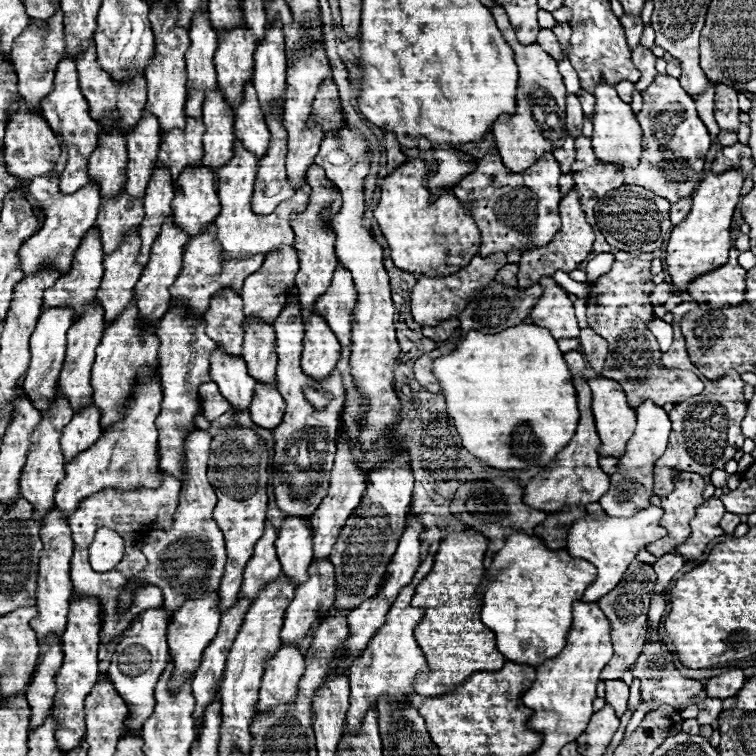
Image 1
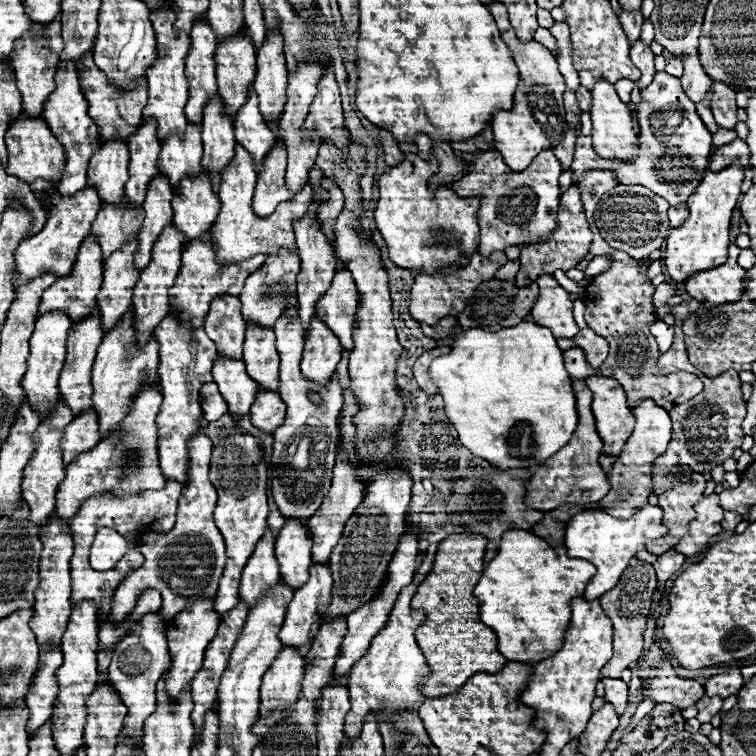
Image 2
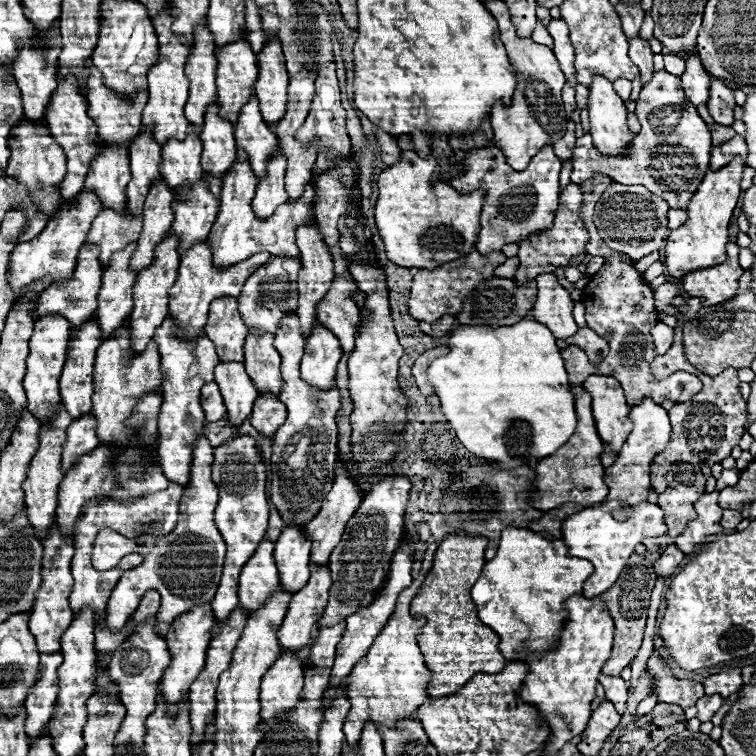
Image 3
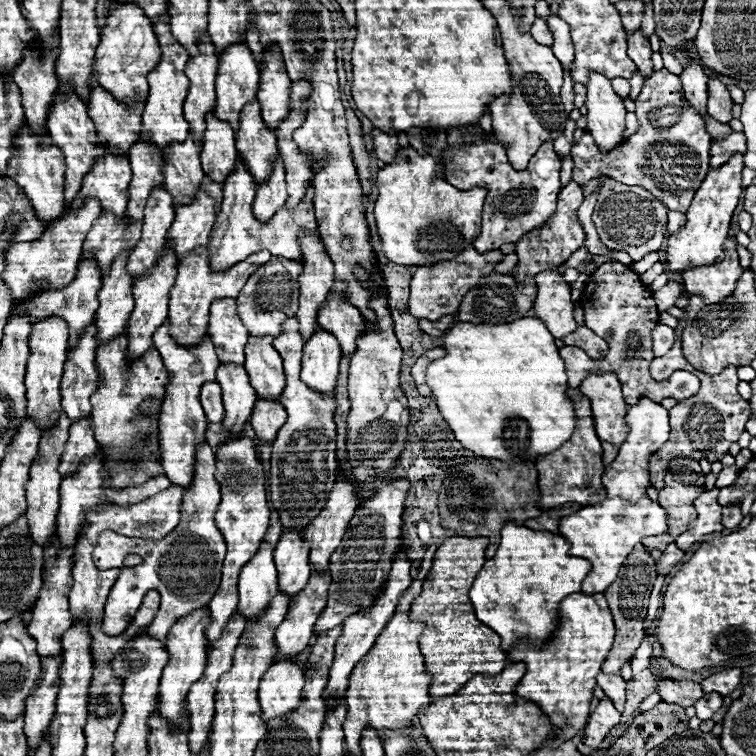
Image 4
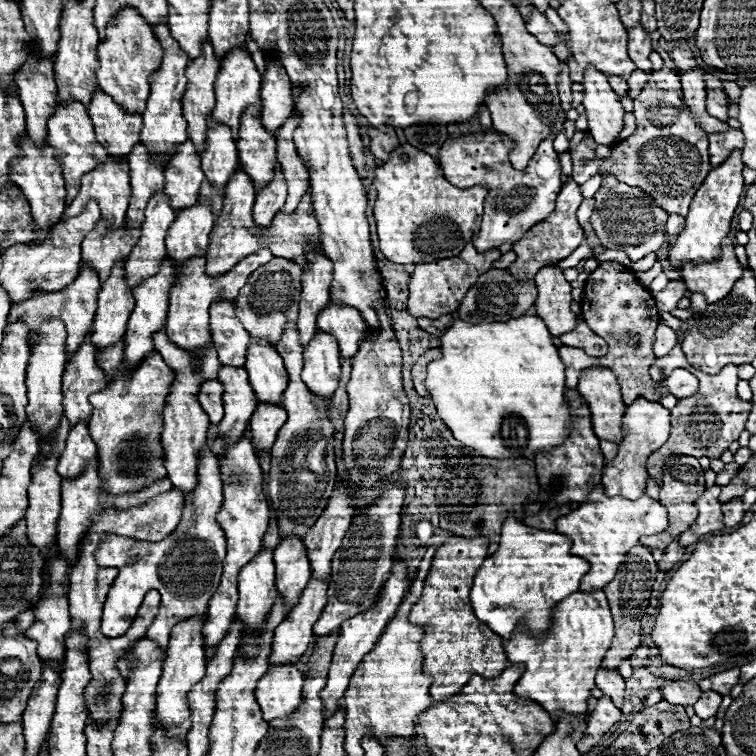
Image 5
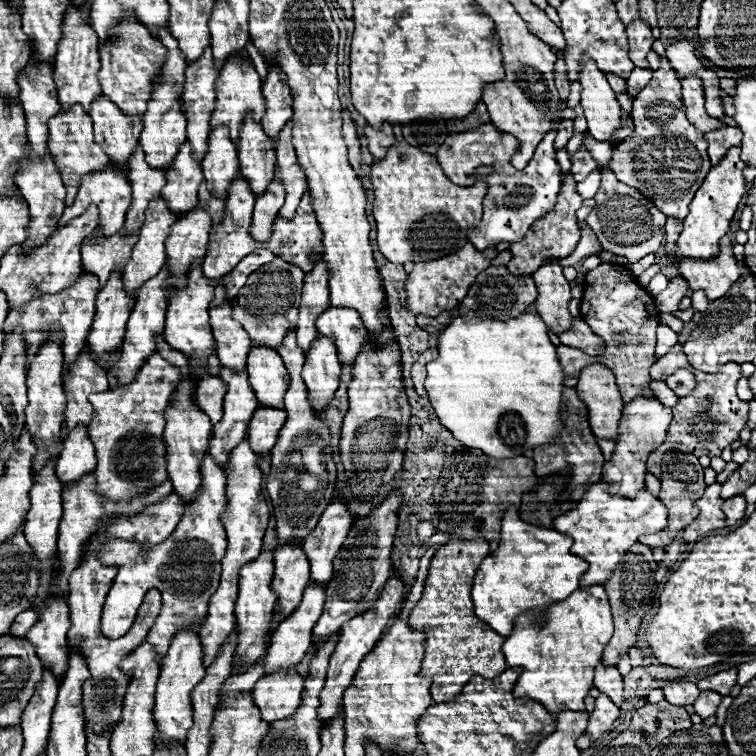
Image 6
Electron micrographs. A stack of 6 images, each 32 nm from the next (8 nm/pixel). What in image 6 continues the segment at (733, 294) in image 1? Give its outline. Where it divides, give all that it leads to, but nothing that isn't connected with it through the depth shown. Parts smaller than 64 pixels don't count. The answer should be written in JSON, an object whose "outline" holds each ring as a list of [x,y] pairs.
{"outline":[[[728,236],[720,238],[718,256],[714,256],[712,260],[682,258],[678,262],[678,270],[692,290],[706,290],[708,300],[716,300],[724,296],[740,276],[740,270],[732,256],[732,244]]]}

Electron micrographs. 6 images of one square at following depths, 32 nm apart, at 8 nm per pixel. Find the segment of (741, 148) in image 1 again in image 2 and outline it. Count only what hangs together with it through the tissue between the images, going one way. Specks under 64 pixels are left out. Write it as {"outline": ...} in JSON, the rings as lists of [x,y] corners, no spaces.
{"outline":[[[736,138],[730,144],[724,144],[724,146],[714,150],[714,154],[710,158],[710,170],[718,172],[720,168],[728,168],[728,164],[732,164],[736,160],[740,160],[740,164],[744,168],[750,168],[750,164],[748,164],[748,146],[740,138]]]}

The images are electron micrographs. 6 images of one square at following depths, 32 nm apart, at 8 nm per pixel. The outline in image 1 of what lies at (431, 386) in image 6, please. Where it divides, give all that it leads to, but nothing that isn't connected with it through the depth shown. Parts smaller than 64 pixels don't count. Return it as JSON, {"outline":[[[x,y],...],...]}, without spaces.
{"outline":[[[518,324],[498,334],[470,330],[458,338],[456,350],[436,358],[432,374],[440,382],[446,398],[446,412],[462,438],[462,444],[480,460],[500,470],[544,468],[556,458],[556,452],[572,440],[578,424],[578,400],[572,386],[572,374],[564,362],[556,340],[546,328],[536,324]]]}

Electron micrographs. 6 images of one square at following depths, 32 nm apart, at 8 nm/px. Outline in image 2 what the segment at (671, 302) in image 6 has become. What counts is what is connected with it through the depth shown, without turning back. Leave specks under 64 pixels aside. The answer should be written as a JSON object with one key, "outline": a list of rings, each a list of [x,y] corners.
{"outline":[[[664,282],[655,288],[652,296],[653,304],[655,307],[661,307],[667,305],[669,299],[677,294],[677,290],[671,283]]]}

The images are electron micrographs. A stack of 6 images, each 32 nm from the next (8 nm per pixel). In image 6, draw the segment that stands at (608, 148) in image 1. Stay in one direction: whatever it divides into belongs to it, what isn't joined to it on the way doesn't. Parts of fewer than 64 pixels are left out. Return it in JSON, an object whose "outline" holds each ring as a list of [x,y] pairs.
{"outline":[[[582,56],[580,60],[580,104],[584,108],[584,116],[588,120],[588,132],[594,140],[608,142],[612,132],[620,128],[620,106],[614,90],[610,88],[602,70],[596,68],[596,62]]]}

